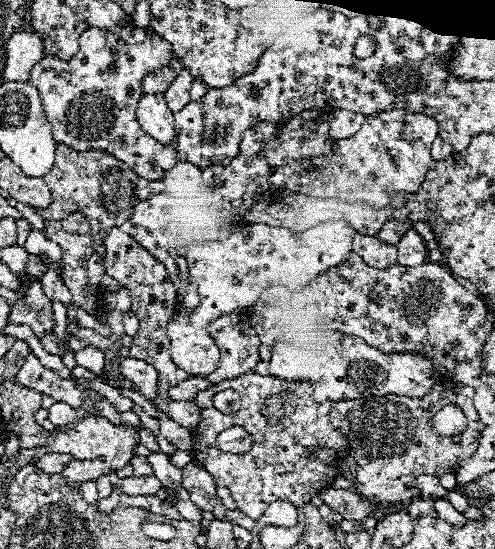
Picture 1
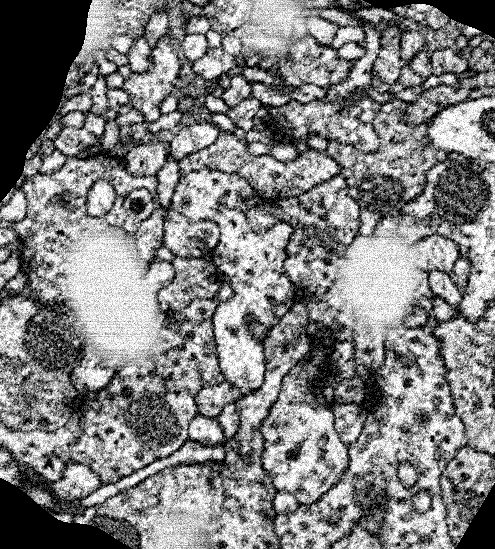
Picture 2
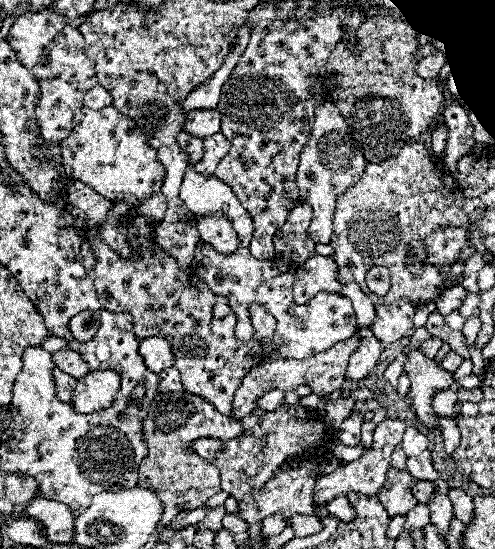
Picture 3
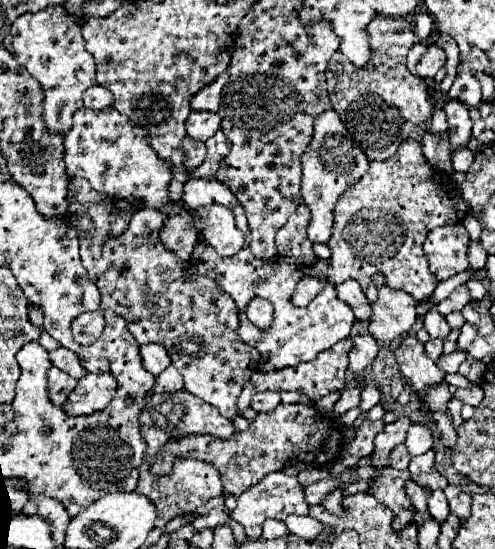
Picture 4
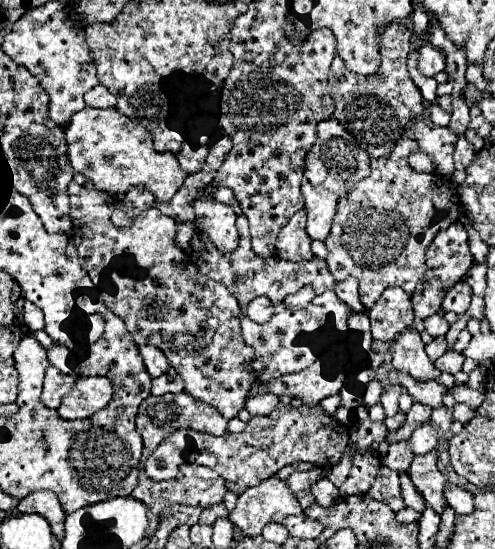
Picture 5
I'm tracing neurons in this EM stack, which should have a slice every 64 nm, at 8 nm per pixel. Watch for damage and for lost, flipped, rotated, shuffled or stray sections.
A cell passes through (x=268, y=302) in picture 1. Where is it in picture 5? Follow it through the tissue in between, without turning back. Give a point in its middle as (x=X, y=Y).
(x=294, y=245)

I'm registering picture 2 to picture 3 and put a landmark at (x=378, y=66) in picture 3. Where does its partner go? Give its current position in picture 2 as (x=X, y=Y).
(x=28, y=386)

